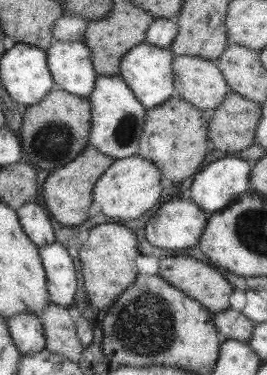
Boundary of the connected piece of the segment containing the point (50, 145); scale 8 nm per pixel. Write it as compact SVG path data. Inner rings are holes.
M62 89L49 91L38 103L25 106L26 113L22 115L21 149L28 155L27 163L36 169L46 169L52 172L66 163L70 163L88 144L90 131L90 102L87 97L73 96Z

